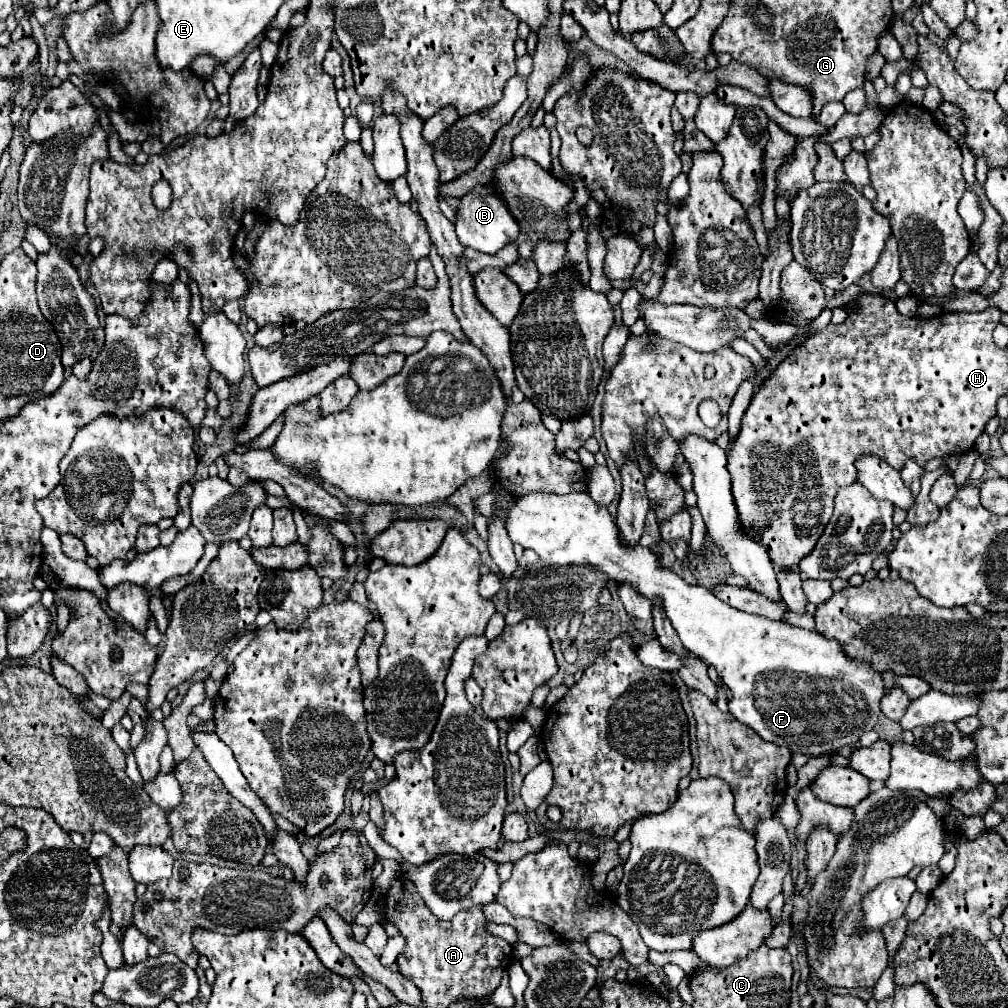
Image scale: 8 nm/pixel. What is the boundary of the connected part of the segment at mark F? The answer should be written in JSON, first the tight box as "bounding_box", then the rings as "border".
{"bounding_box":[474,491,888,757],"border":[[[532,491],[528,495],[516,497],[514,505],[508,509],[498,507],[496,495],[486,493],[474,499],[474,511],[484,515],[488,521],[502,517],[510,541],[522,545],[524,549],[536,551],[540,559],[550,565],[592,565],[612,577],[618,585],[628,583],[630,587],[636,587],[636,591],[640,591],[640,595],[648,597],[650,601],[660,597],[682,645],[708,665],[716,667],[720,679],[732,689],[734,697],[728,703],[730,713],[740,723],[754,729],[764,741],[784,745],[792,753],[818,757],[824,751],[838,751],[846,745],[856,745],[860,733],[870,731],[876,725],[880,717],[880,699],[888,693],[888,689],[884,687],[882,673],[876,671],[868,661],[848,657],[836,639],[826,639],[818,631],[806,631],[788,623],[776,623],[760,615],[738,611],[714,597],[708,589],[688,585],[676,573],[662,567],[650,549],[642,545],[624,547],[618,539],[616,521],[610,517],[608,509],[596,505],[588,493],[556,495],[546,491]]]}

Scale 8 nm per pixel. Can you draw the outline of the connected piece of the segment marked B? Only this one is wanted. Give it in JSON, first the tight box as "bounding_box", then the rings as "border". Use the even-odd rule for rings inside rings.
{"bounding_box":[456,183,520,255],"border":[[[486,183],[486,185],[474,187],[472,191],[468,191],[468,195],[460,199],[456,235],[464,247],[472,247],[480,253],[494,255],[504,245],[514,243],[518,239],[520,227],[518,227],[518,221],[512,217],[512,213],[508,211],[508,205],[496,193],[496,187],[492,183]]]}

